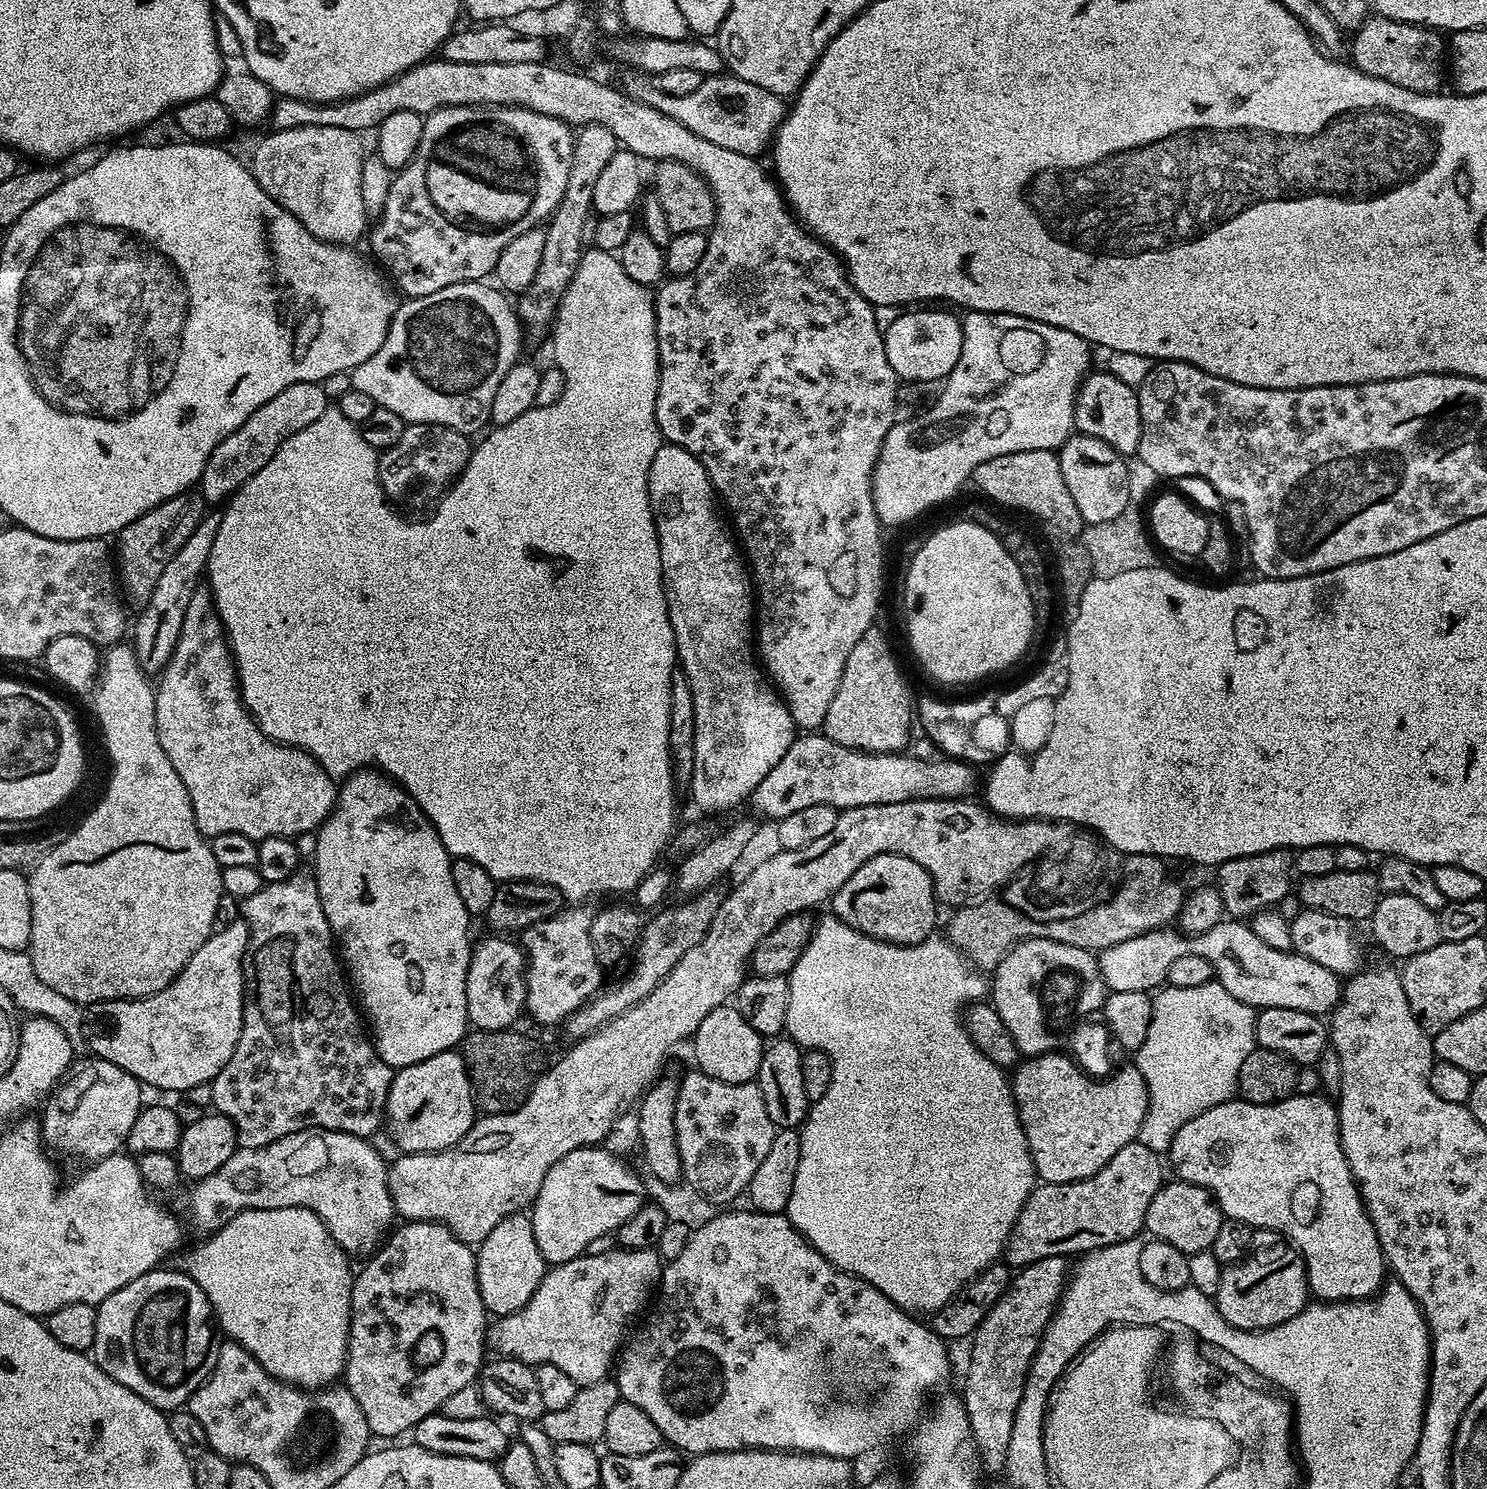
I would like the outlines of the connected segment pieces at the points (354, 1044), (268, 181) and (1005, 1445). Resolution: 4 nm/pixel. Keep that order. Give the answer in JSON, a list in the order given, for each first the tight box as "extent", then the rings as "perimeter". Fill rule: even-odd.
[{"extent":[211,874,394,1148],"perimeter":[[[297,874],[282,882],[265,884],[258,890],[258,894],[250,894],[250,898],[242,901],[242,919],[248,926],[248,952],[244,956],[244,1025],[230,1062],[226,1062],[224,1069],[216,1075],[215,1080],[211,1081],[213,1086],[211,1107],[226,1118],[230,1118],[230,1122],[234,1122],[236,1142],[242,1148],[261,1148],[278,1138],[286,1138],[286,1134],[294,1134],[307,1128],[325,1128],[331,1132],[345,1132],[351,1136],[369,1138],[385,1123],[384,1103],[390,1094],[394,1070],[389,1064],[382,1062],[382,1058],[376,1052],[375,1043],[370,1039],[362,1023],[361,1013],[350,995],[345,973],[344,976],[340,973],[342,964],[334,947],[333,930],[322,910],[318,886],[311,875],[304,875]]]},{"extent":[250,126,370,245],"perimeter":[[[298,126],[294,130],[277,128],[269,131],[269,136],[256,148],[250,159],[252,177],[266,190],[278,206],[285,208],[314,238],[324,240],[327,244],[355,245],[360,235],[365,235],[370,217],[362,206],[361,175],[366,151],[360,145],[361,137],[350,130],[338,126]]]},{"extent":[960,1256,1070,1473],"perimeter":[[[1062,1256],[1042,1258],[1028,1264],[1014,1275],[1007,1291],[988,1311],[986,1318],[970,1338],[970,1362],[964,1376],[960,1397],[970,1419],[971,1436],[979,1450],[985,1473],[1004,1472],[1009,1458],[1010,1434],[1014,1414],[1021,1401],[1025,1378],[1040,1349],[1040,1339],[1060,1305],[1070,1275],[1069,1261]]]}]

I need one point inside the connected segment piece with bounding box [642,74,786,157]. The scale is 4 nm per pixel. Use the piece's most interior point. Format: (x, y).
(727, 110)

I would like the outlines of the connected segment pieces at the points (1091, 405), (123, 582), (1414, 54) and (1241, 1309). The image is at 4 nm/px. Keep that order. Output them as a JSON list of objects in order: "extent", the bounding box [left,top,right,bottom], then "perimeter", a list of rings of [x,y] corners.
[{"extent":[1074,370,1142,458],"perimeter":[[[1106,370],[1089,371],[1076,393],[1074,406],[1075,431],[1082,436],[1106,442],[1119,456],[1132,458],[1139,453],[1142,438],[1142,414],[1136,397],[1137,389],[1126,386]]]},{"extent":[117,492,206,610],"perimeter":[[[188,492],[168,499],[166,503],[148,511],[142,518],[130,522],[130,525],[117,533],[118,584],[125,605],[129,609],[139,610],[150,600],[163,567],[170,562],[170,558],[182,548],[186,539],[190,538],[197,529],[205,512],[206,503],[201,494]]]},{"extent":[1350,14,1446,92],"perimeter":[[[1379,14],[1369,15],[1363,26],[1355,29],[1356,36],[1350,40],[1350,60],[1358,70],[1370,74],[1374,78],[1382,78],[1386,82],[1394,82],[1394,86],[1402,86],[1415,92],[1436,92],[1440,79],[1446,76],[1446,40],[1435,28],[1425,28],[1422,24],[1407,24],[1391,20]]]},{"extent":[1214,1230,1310,1332],"perimeter":[[[1256,1230],[1252,1249],[1236,1264],[1224,1268],[1222,1283],[1214,1297],[1216,1309],[1230,1326],[1257,1332],[1278,1326],[1305,1308],[1310,1300],[1308,1269],[1300,1250],[1278,1232]]]}]

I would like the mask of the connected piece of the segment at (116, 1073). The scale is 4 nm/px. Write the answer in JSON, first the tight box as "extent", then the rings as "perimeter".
{"extent":[39,1054,142,1162],"perimeter":[[[91,1054],[85,1057],[85,1060],[73,1059],[72,1067],[64,1073],[64,1079],[52,1089],[47,1097],[48,1105],[47,1100],[43,1105],[44,1120],[39,1121],[39,1126],[45,1145],[57,1157],[73,1156],[76,1160],[84,1160],[83,1162],[95,1162],[117,1155],[127,1145],[130,1126],[134,1126],[134,1118],[138,1118],[142,1107],[142,1085],[129,1072],[122,1070],[122,1066],[114,1066],[114,1062],[106,1062],[100,1056]]]}

